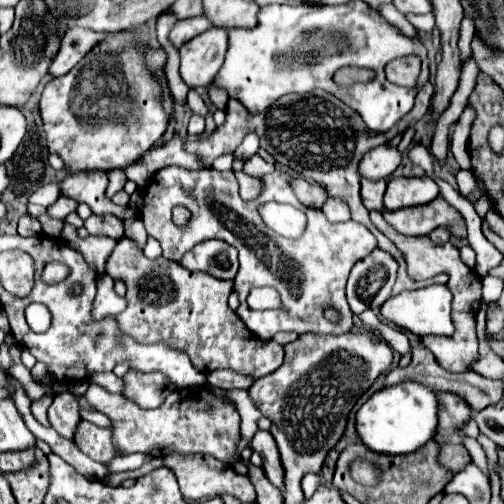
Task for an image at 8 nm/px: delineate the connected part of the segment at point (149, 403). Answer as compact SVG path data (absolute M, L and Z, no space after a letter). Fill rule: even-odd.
M131 370L123 376L125 396L137 400L141 408L157 408L167 394L175 392L177 386L163 372L139 372Z

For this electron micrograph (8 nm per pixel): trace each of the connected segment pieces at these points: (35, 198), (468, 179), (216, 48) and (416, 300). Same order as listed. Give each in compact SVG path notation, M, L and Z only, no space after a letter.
M45 184L43 188L39 188L37 192L33 192L31 196L29 196L29 202L31 204L41 204L41 206L51 206L57 198L61 196L61 192L59 192L59 186L57 184Z
M459 170L455 174L455 180L459 184L459 192L461 196L469 198L473 192L475 192L475 178L473 178L473 172L471 170Z
M211 28L179 48L181 76L187 86L207 88L215 80L225 62L227 38L227 28Z
M443 284L427 286L423 290L413 292L401 292L399 296L391 296L383 306L381 314L391 320L395 326L409 330L417 336L451 336L455 332L455 326L451 322L451 290Z

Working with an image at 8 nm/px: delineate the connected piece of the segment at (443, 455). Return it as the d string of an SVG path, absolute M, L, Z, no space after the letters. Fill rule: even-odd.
M441 444L439 462L443 462L443 466L467 466L467 464L471 462L471 456L469 456L469 452L465 450L465 446Z

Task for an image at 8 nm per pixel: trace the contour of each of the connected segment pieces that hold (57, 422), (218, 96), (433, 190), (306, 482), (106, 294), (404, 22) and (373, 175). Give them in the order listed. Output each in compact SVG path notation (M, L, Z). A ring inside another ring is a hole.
M65 390L53 398L53 404L47 410L51 426L65 438L73 438L75 426L81 422L79 404L71 390Z
M211 84L209 88L209 98L211 98L211 102L217 106L217 108L225 108L227 106L227 100L229 100L229 96L227 96L227 92L221 88L221 86L217 86L217 84Z
M391 178L385 192L385 208L399 210L405 206L421 206L439 196L439 186L433 178Z
M305 474L303 476L303 492L305 492L305 498L309 498L311 494L315 494L315 490L319 488L319 474Z
M103 274L99 276L97 280L97 296L95 296L95 302L93 302L93 318L95 320L101 320L109 314L117 316L119 312L123 312L127 306L125 306L125 298L117 296L115 290L113 290L113 278Z
M383 4L380 13L388 22L396 25L406 36L410 38L418 36L417 30L393 4Z
M383 144L367 152L367 156L363 156L363 160L359 162L359 172L369 180L381 180L391 176L399 164L401 164L399 148Z

